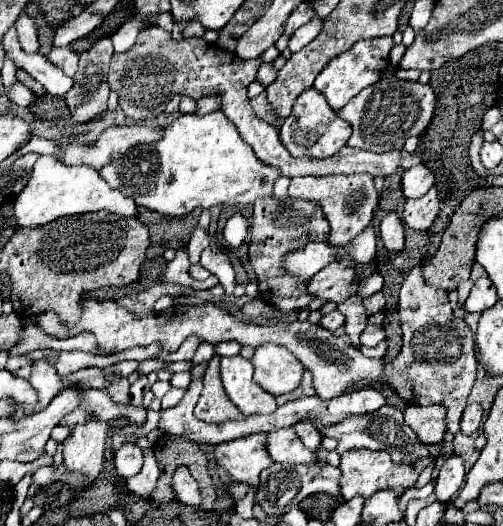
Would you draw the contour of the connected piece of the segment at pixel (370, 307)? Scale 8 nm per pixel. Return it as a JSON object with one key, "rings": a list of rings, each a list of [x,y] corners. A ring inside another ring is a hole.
{"rings":[[[382,291],[373,294],[370,298],[363,299],[363,306],[367,315],[381,312],[384,309],[385,303],[386,298]]]}

